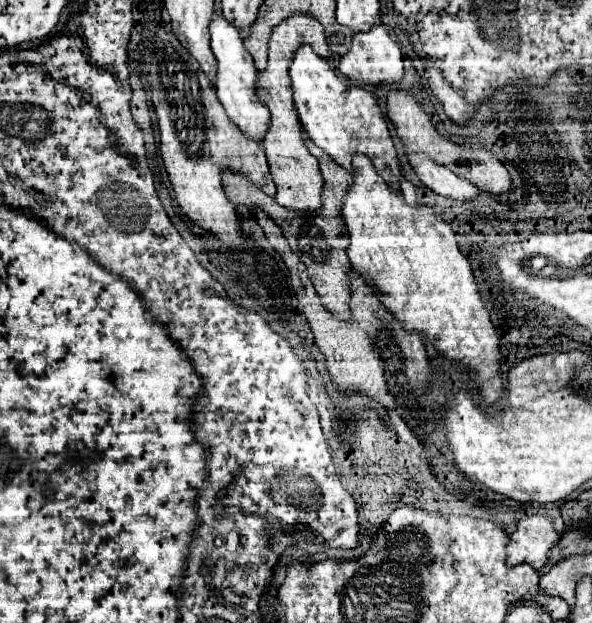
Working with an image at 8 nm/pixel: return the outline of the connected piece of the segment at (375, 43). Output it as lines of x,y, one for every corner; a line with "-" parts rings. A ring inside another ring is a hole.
377,23
369,31
359,31
353,35
351,49
339,59
339,71
363,85
393,85
399,83
403,77
403,55
385,25

